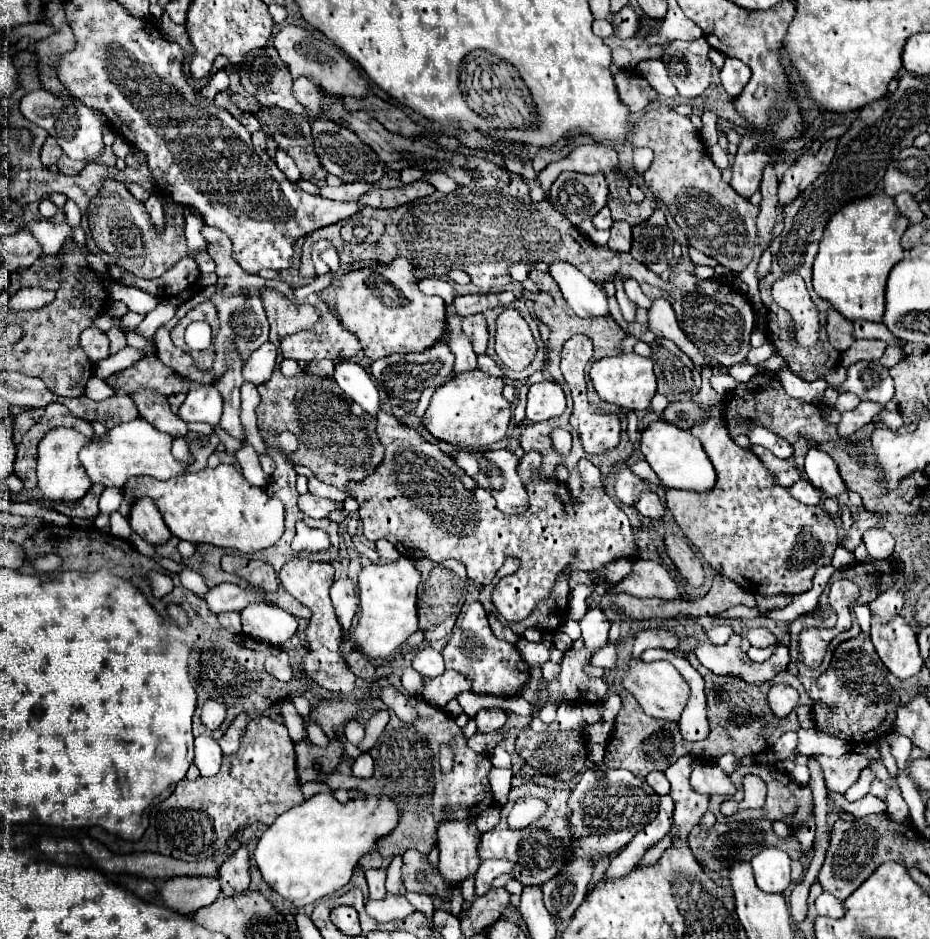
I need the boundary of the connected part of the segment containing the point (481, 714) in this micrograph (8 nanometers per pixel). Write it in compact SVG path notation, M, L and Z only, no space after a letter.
M480 709L474 721L480 733L494 733L506 723L506 713L502 709Z

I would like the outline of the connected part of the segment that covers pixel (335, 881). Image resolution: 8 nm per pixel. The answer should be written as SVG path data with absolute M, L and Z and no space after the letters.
M318 793L282 813L262 833L254 851L256 867L262 879L284 899L298 907L316 903L350 881L360 857L396 827L398 815L396 805L382 795L356 797L342 805L332 795Z

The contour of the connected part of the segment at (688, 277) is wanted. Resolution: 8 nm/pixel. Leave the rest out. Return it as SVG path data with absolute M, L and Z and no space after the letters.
M678 273L666 291L666 299L676 311L676 319L686 337L710 359L722 365L744 363L750 351L750 333L756 325L752 303L732 287L732 283L716 279L698 279L694 273Z

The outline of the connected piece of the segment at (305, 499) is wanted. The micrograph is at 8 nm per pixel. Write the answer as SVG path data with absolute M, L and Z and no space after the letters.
M310 493L300 495L298 499L298 507L312 519L324 519L328 517L332 511L342 511L342 505L332 501L332 499L322 499L322 497L314 497Z

